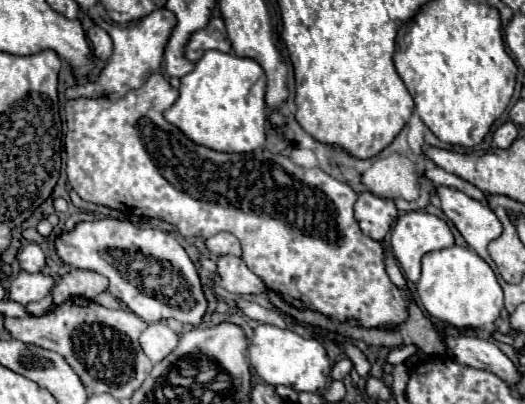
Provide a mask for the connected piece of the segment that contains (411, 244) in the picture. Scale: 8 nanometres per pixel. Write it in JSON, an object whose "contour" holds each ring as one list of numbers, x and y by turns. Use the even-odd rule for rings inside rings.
{"contour":[[412,211,412,213,404,213,404,215,398,217,398,221,392,229,390,245,392,245,394,257,398,259,402,271,404,271,404,277,410,279,412,283,416,283,420,279,420,259,422,259,422,255,426,255,428,251,438,251,438,249,452,247,454,245,454,235,442,219,438,219,438,217,434,217,426,211]]}

